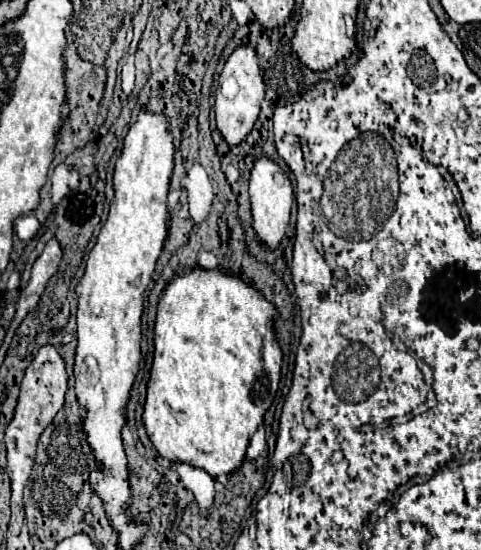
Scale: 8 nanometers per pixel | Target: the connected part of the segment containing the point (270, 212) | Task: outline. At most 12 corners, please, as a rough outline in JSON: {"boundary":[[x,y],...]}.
{"boundary":[[267,156],[249,180],[253,228],[277,248],[289,224],[293,186]]}

